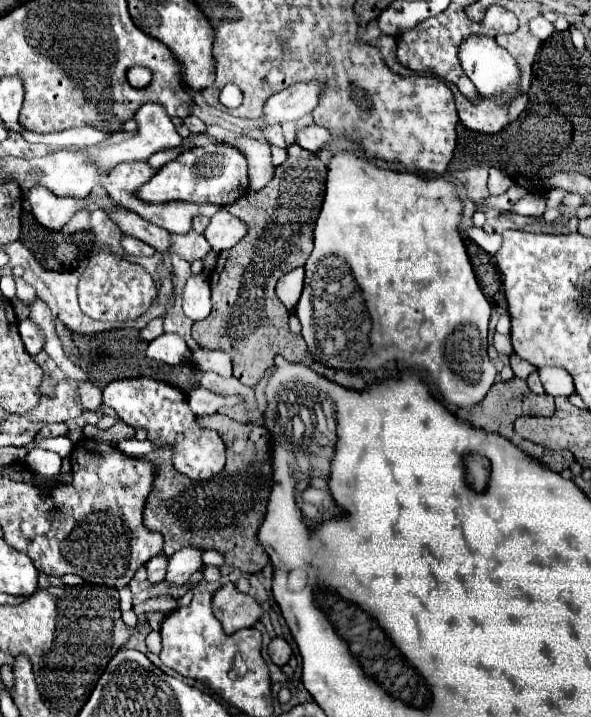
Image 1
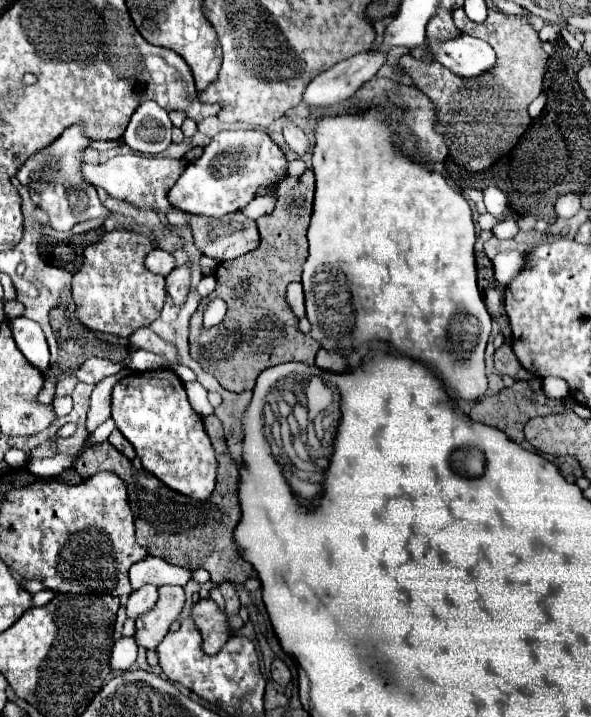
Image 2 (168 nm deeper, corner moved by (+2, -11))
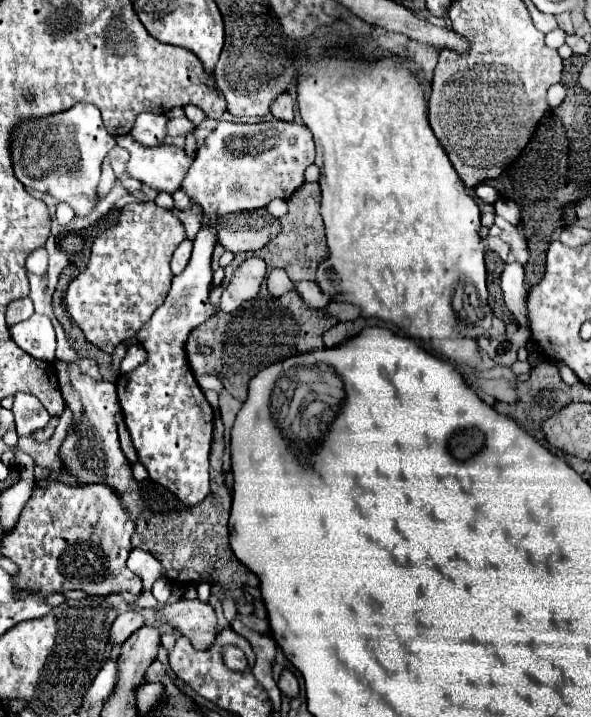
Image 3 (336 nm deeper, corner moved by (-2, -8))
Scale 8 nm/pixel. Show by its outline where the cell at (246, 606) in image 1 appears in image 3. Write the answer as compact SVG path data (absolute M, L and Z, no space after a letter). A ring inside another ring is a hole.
M180 599L180 601L172 603L172 605L162 607L160 621L170 621L182 635L186 635L192 641L194 649L200 649L200 651L210 649L212 643L214 643L214 639L216 639L216 635L218 635L216 613L210 607L210 603L202 603L200 599L192 599L192 601L190 599Z

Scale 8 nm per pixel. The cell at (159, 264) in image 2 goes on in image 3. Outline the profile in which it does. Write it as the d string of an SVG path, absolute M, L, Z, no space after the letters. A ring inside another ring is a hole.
M188 239L182 241L182 243L176 247L176 251L174 251L174 255L172 255L172 263L170 263L174 275L182 273L182 269L186 267L186 263L188 263L188 259L190 259L190 251L192 251L192 241L188 241Z

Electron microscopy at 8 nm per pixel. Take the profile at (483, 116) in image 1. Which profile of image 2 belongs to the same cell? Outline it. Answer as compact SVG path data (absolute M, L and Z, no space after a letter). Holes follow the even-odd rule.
M456 8L452 18L460 32L474 34L494 48L494 70L486 72L486 76L476 76L476 80L462 80L448 70L440 70L440 64L436 62L418 62L412 56L402 56L400 68L410 74L414 84L434 102L440 116L436 128L448 144L450 158L470 172L482 172L498 158L506 156L526 132L530 124L528 106L542 92L548 54L542 48L538 32L520 16L488 10L488 18L482 24L476 24L462 12L462 8Z

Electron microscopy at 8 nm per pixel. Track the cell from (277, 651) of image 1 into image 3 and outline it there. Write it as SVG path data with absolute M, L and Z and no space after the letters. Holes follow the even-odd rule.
M284 669L282 671L280 681L278 681L278 687L280 687L282 695L288 695L288 697L298 695L298 679L294 677L294 673L290 669Z

